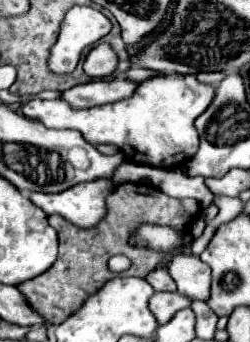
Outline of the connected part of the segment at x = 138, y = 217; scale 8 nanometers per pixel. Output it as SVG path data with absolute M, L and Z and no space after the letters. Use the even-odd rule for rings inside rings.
M141 183L117 185L117 189L107 199L105 219L89 231L81 231L79 227L69 225L69 221L63 219L61 215L49 217L49 225L59 235L59 257L53 263L53 267L49 271L45 271L45 275L39 275L37 279L21 283L19 291L25 297L29 297L29 303L33 305L33 309L37 309L37 313L41 313L49 323L53 323L53 325L63 323L87 301L89 295L99 291L107 281L119 277L119 273L113 273L107 267L107 261L113 255L123 253L133 261L131 269L121 273L123 277L129 277L129 275L145 277L147 273L151 273L157 267L163 267L171 259L171 255L175 251L163 253L163 251L153 251L151 247L129 245L131 235L135 233L135 229L141 223L167 225L179 233L185 233L189 229L189 225L193 225L193 221L197 219L199 213L201 213L201 207L195 199L173 199L173 197L167 197L165 193L161 193L159 189L153 189L153 187L141 185ZM185 209L187 209L187 221L185 221Z

